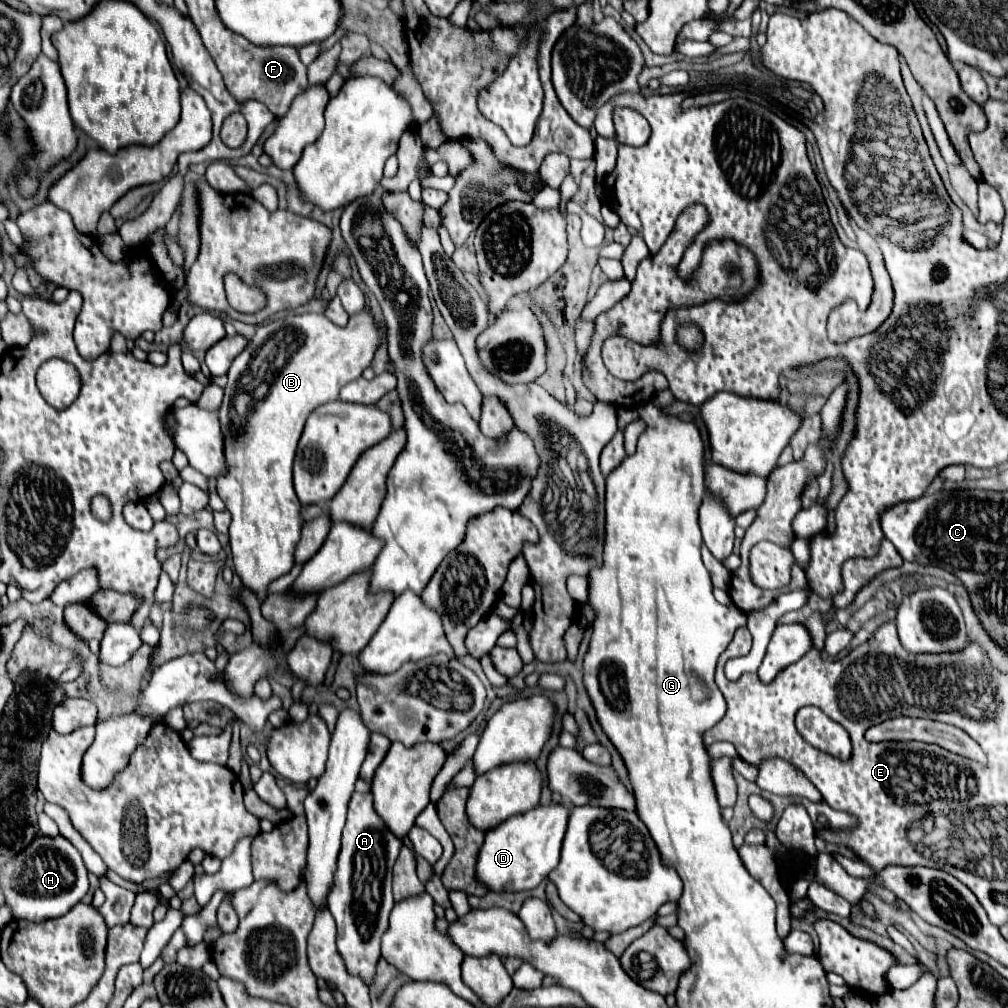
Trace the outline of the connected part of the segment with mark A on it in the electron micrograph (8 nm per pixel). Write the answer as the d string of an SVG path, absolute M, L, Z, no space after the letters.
M354 792L348 804L348 822L342 834L342 850L334 872L334 882L328 892L328 908L338 926L338 950L346 968L360 976L366 984L374 978L374 968L380 958L380 938L388 928L388 916L394 906L392 896L392 866L398 858L402 842L386 830L372 806L372 794Z

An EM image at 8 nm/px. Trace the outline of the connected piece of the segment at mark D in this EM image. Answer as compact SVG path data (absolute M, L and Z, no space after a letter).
M562 804L536 806L520 816L510 816L490 830L476 860L476 880L490 892L534 890L558 866L568 814L568 806Z

